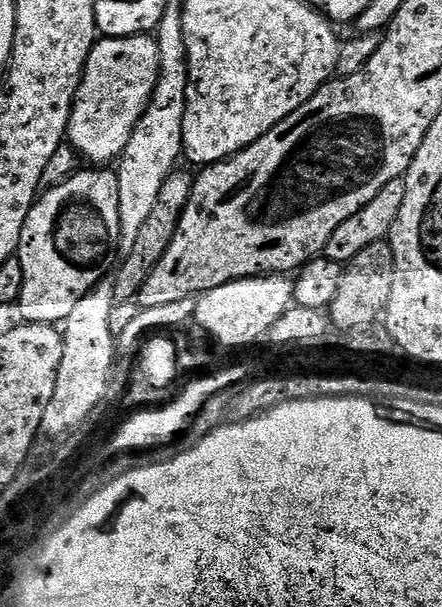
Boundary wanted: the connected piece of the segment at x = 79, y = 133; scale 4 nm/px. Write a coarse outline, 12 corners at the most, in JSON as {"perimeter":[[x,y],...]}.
{"perimeter":[[153,35],[95,43],[68,142],[98,166],[121,157],[150,104]]}

